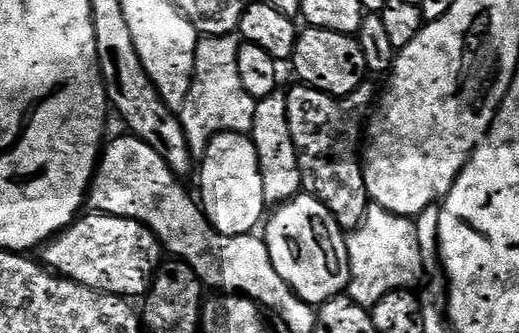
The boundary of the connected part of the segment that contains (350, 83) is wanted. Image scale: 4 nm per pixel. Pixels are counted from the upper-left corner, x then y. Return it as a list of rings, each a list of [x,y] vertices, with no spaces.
[[[315,26],[303,29],[299,33],[292,65],[294,65],[295,72],[298,73],[297,81],[299,83],[337,98],[343,98],[356,92],[356,88],[363,86],[368,78],[364,48],[360,48],[355,35],[321,30]]]

